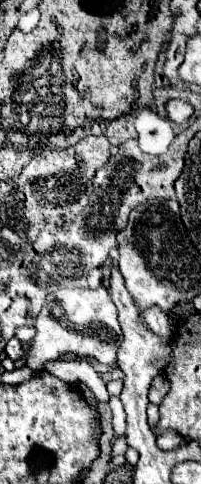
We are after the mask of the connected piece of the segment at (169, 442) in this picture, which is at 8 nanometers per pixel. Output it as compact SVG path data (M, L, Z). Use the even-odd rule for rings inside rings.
M166 431L166 433L162 433L162 435L158 437L160 449L174 449L178 443L180 443L180 435L174 433L174 431Z

